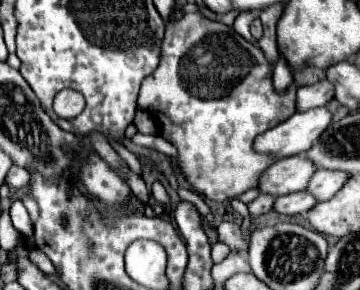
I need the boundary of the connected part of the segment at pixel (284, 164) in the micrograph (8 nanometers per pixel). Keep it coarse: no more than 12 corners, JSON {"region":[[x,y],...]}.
{"region":[[304,154],[276,160],[258,178],[274,198],[308,186],[316,166]]}

